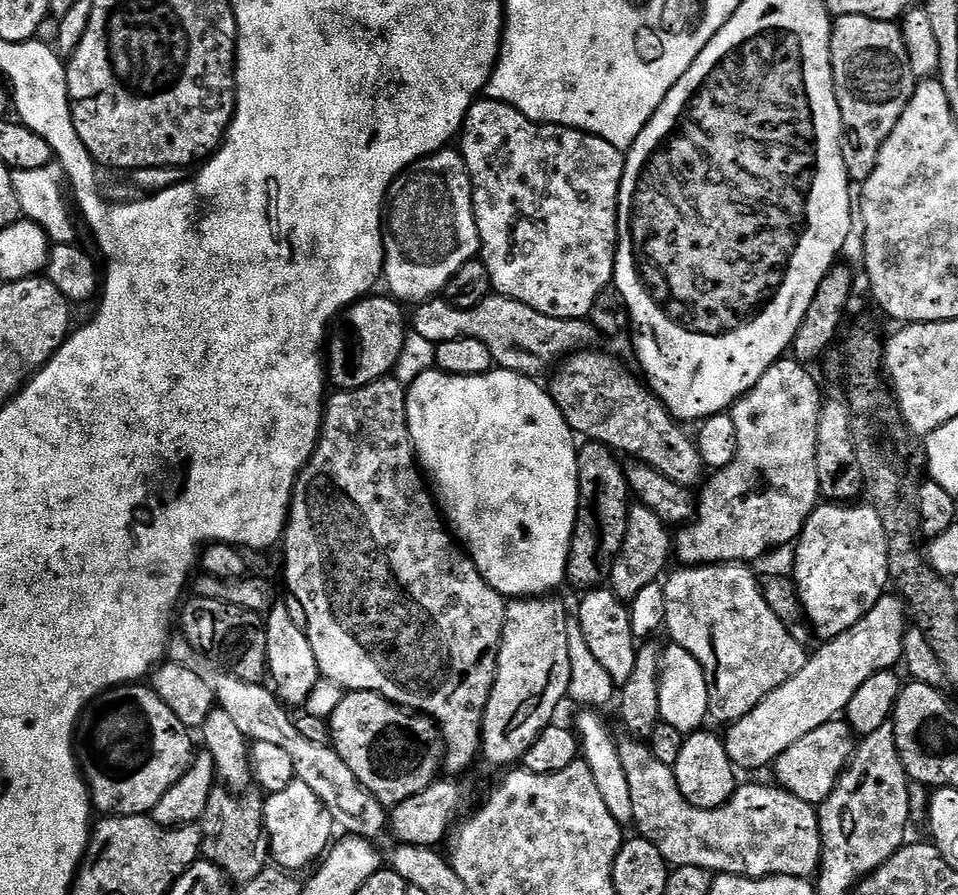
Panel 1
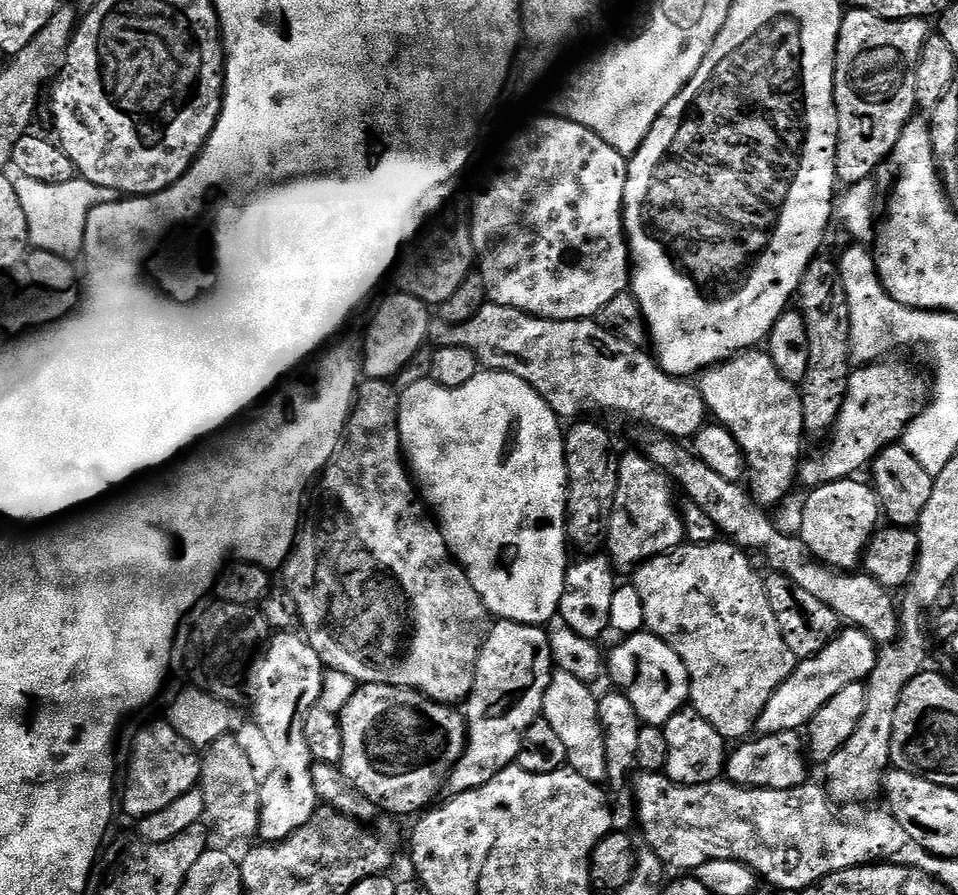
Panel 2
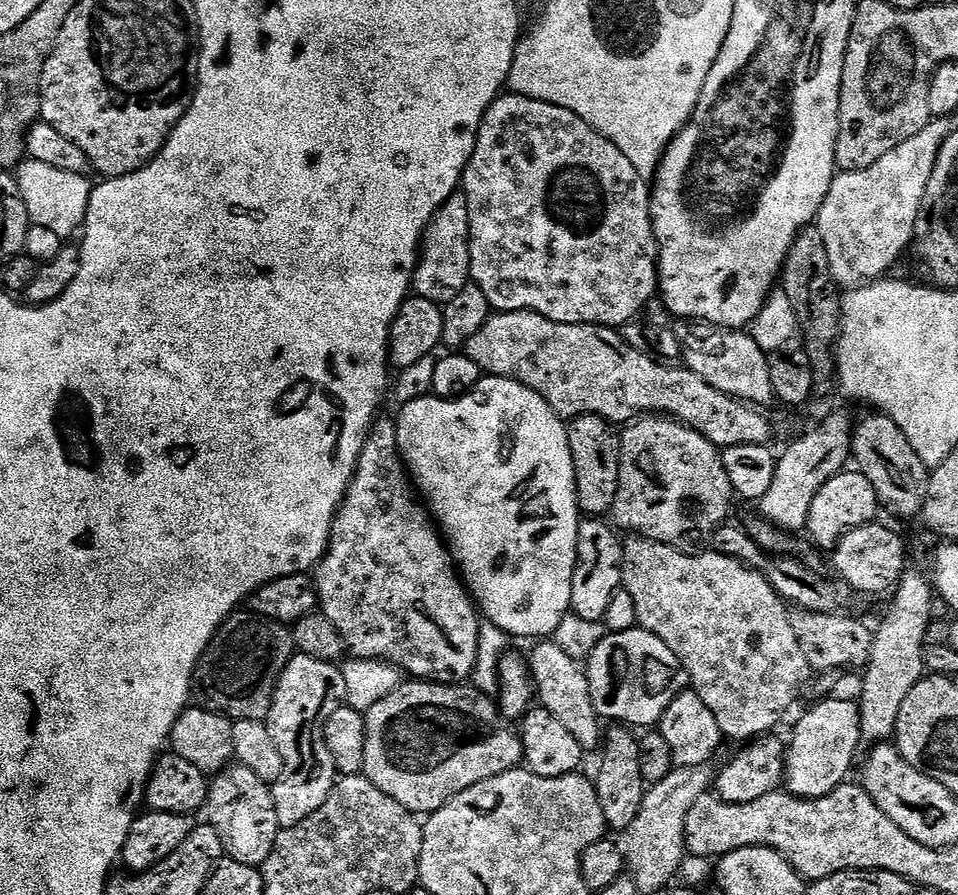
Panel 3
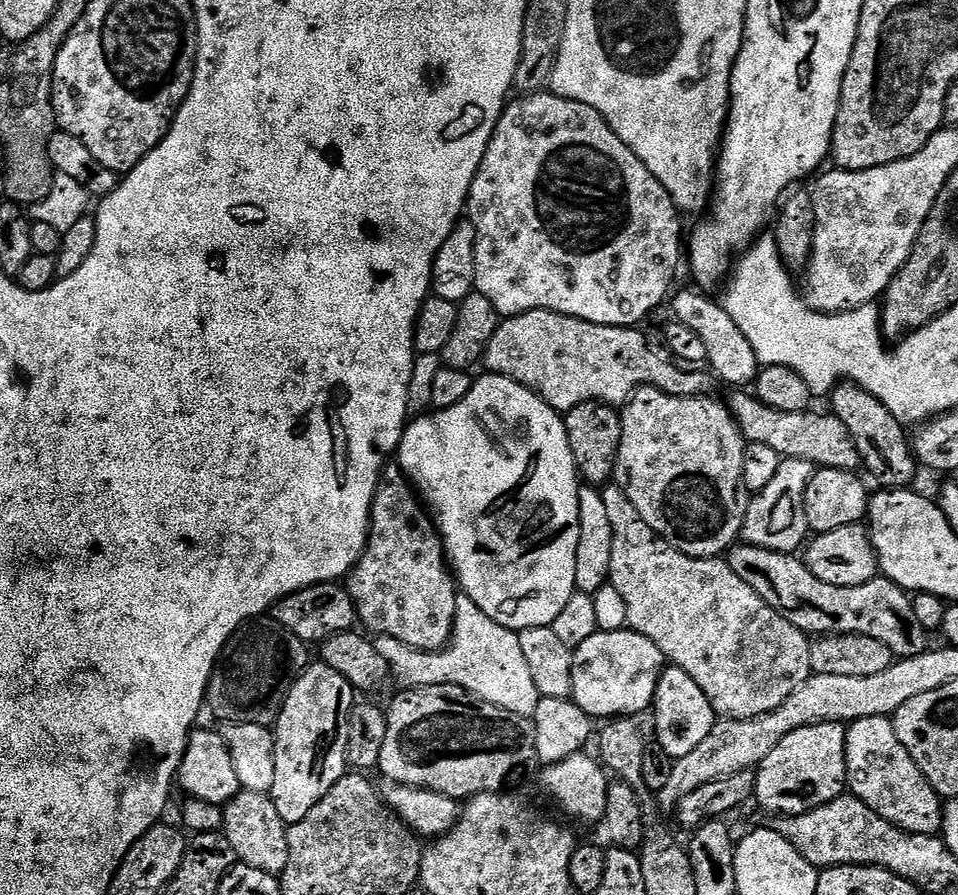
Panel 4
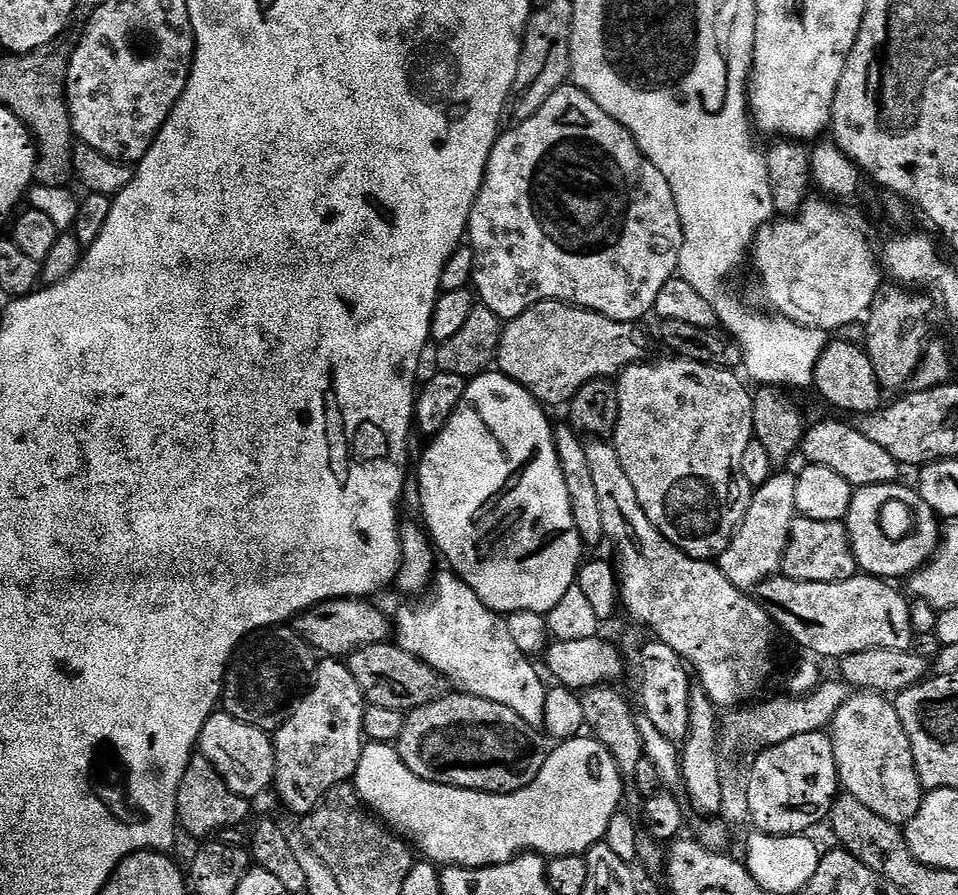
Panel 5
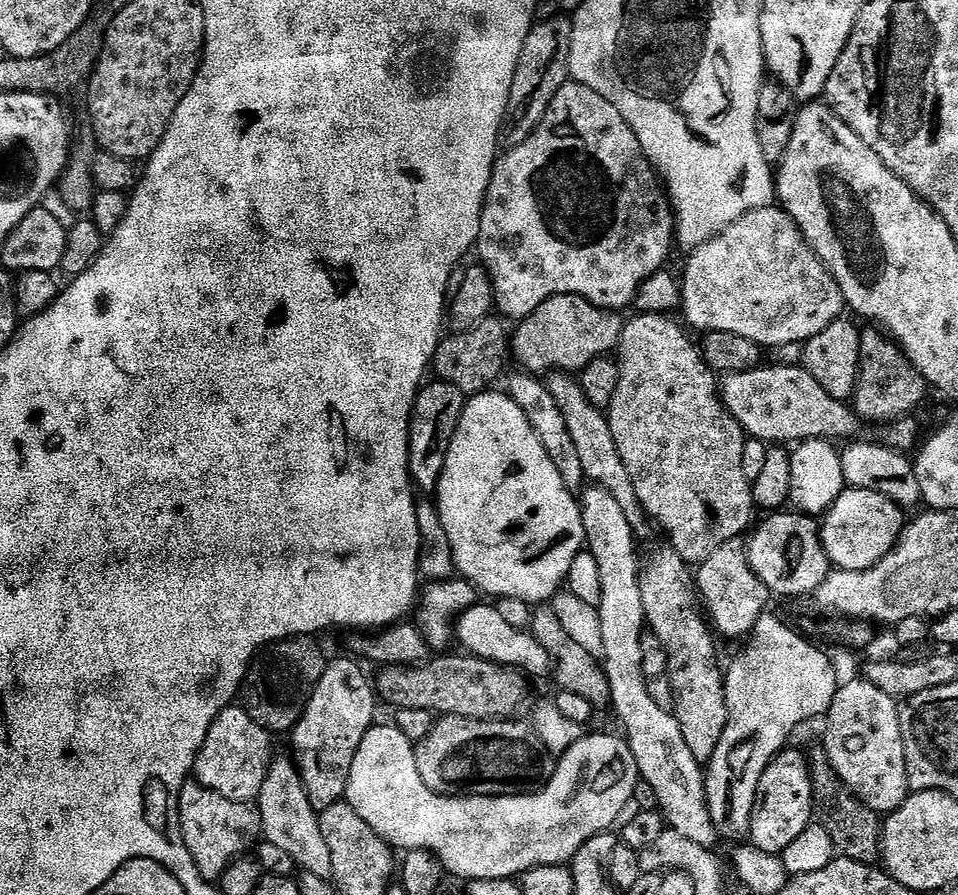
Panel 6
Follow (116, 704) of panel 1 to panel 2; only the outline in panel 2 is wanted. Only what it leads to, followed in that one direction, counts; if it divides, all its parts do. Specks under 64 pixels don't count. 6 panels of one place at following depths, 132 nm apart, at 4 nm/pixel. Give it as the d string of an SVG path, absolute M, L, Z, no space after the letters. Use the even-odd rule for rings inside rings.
M160 722L160 724L156 724L153 728L140 728L136 732L136 737L132 740L132 753L128 756L128 781L123 781L122 784L122 812L124 808L124 812L128 816L133 816L133 818L139 818L142 816L149 816L150 814L154 814L158 810L166 810L166 806L170 806L170 802L174 802L179 798L182 794L186 794L187 792L193 791L199 785L200 782L200 762L202 756L197 749L192 748L190 746L190 742L186 742L186 738L182 738L182 734L178 734L178 730L174 730L167 724L166 722Z

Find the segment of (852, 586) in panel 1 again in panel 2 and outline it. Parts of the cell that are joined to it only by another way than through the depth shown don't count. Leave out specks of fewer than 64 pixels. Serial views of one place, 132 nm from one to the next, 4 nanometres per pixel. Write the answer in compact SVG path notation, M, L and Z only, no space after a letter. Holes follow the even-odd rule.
M849 478L813 488L807 495L808 501L804 504L804 513L800 516L800 529L798 529L800 539L806 542L806 546L816 555L821 564L841 570L859 569L864 559L864 553L868 550L868 543L881 527L882 505L875 487L868 482L863 484L860 478Z

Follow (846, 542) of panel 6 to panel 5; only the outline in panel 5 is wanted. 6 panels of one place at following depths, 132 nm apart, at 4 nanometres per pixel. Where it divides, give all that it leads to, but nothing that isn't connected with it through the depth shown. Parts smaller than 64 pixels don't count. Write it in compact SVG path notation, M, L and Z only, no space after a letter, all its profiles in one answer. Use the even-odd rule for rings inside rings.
M897 482L855 489L846 517L857 569L889 582L898 581L899 576L907 578L923 568L940 547L942 539L942 524L936 512L926 506L919 491L912 489L911 492L902 485Z

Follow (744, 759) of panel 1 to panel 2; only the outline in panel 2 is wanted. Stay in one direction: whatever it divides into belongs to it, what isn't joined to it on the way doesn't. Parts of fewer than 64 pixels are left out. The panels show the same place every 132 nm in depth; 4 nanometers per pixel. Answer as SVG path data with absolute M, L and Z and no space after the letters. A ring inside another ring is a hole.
M845 627L817 656L801 659L796 669L778 686L778 690L764 707L764 712L756 723L756 732L761 736L778 734L779 732L794 732L807 729L817 716L838 694L838 690L846 690L846 686L867 681L874 670L878 644L861 628Z

